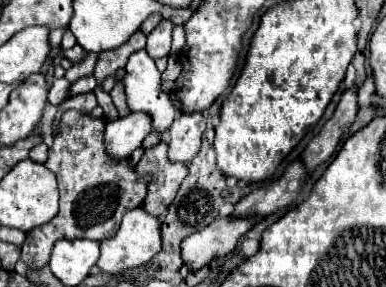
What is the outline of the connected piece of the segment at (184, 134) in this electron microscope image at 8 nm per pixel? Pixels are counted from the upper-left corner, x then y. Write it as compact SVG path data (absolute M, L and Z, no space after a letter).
M202 112L180 114L168 132L168 156L174 162L188 164L200 150L200 140L206 130Z

